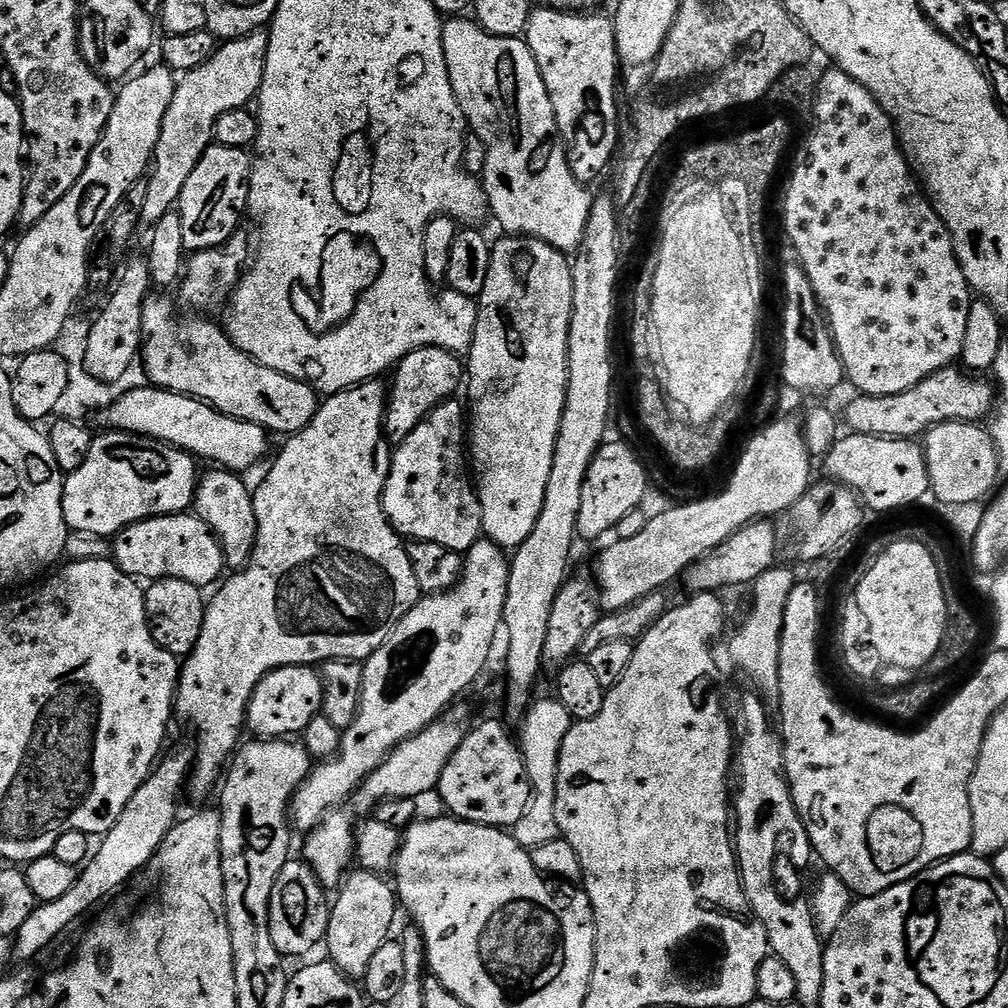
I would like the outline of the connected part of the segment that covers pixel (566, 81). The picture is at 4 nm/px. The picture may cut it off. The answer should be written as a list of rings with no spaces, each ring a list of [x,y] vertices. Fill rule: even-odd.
[[[537,7],[529,11],[528,28],[523,34],[540,67],[542,82],[546,82],[556,125],[568,150],[570,170],[585,186],[607,170],[612,155],[614,160],[621,147],[614,92],[618,69],[616,26],[609,17],[592,15],[596,14]]]

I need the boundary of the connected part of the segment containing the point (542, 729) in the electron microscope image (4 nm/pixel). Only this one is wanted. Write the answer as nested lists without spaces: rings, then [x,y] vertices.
[[[555,698],[549,700],[537,699],[524,715],[522,727],[518,732],[520,753],[526,762],[526,774],[530,778],[532,787],[532,801],[528,803],[526,814],[518,820],[515,828],[511,829],[511,836],[523,848],[529,850],[538,846],[546,846],[546,842],[561,839],[558,818],[556,817],[556,787],[558,786],[558,758],[562,750],[562,742],[566,734],[570,734],[574,717],[562,702]]]

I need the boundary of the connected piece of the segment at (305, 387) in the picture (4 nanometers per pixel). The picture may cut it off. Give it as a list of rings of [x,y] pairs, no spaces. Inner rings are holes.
[[[152,294],[142,310],[142,361],[144,372],[155,387],[192,396],[230,418],[254,422],[254,426],[262,426],[269,434],[300,432],[312,421],[322,403],[312,385],[262,366],[238,350],[221,325],[219,328],[208,320],[179,316],[177,301],[173,300],[168,294]]]

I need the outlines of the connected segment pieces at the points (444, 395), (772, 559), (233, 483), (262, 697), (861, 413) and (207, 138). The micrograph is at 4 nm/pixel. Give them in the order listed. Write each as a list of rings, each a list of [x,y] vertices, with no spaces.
[[[416,348],[410,354],[406,354],[395,365],[394,373],[396,377],[390,383],[388,402],[384,414],[384,435],[388,437],[393,445],[402,443],[411,432],[420,425],[421,420],[425,420],[428,415],[445,400],[451,400],[457,395],[456,391],[461,391],[466,380],[466,368],[461,357],[454,352],[447,352],[441,348]]]
[[[753,522],[742,530],[738,530],[732,535],[727,542],[719,544],[716,549],[703,556],[701,560],[697,560],[682,577],[682,584],[685,584],[689,589],[689,593],[695,594],[698,592],[715,592],[719,593],[720,588],[728,588],[731,584],[746,584],[752,586],[757,578],[764,571],[769,571],[777,563],[776,560],[776,532],[771,528],[771,523],[768,522]]]
[[[212,470],[199,477],[194,501],[195,515],[215,534],[220,549],[224,552],[224,562],[229,569],[243,570],[254,554],[258,538],[258,518],[254,514],[254,492],[243,484],[237,473],[227,470]]]
[[[295,664],[275,668],[254,690],[248,707],[246,728],[253,737],[279,740],[302,734],[324,706],[324,681],[315,667]]]
[[[959,367],[943,368],[930,378],[918,382],[910,390],[902,394],[889,396],[853,395],[848,409],[842,412],[842,420],[849,433],[857,432],[867,436],[889,436],[891,440],[911,440],[923,437],[933,424],[962,420],[965,422],[980,422],[993,411],[998,399],[998,392],[984,378],[977,378]]]
[[[267,31],[252,32],[237,40],[223,41],[216,52],[202,66],[183,73],[177,79],[174,98],[166,110],[154,163],[146,183],[146,202],[140,211],[145,225],[153,226],[179,205],[182,186],[190,179],[194,166],[214,143],[214,126],[222,114],[230,110],[248,108],[259,97],[262,74],[266,70]]]

